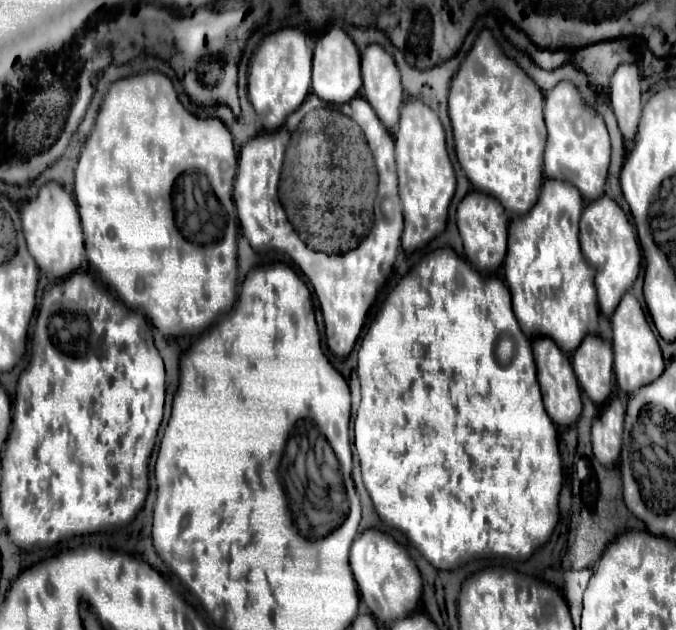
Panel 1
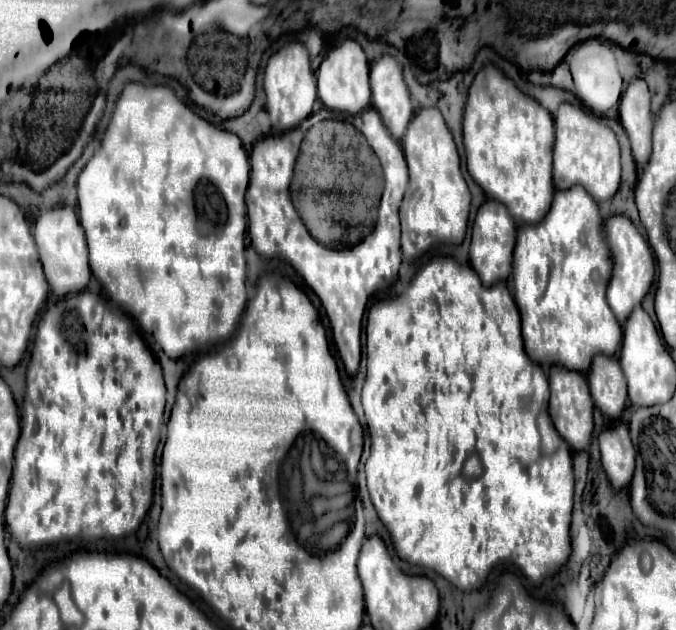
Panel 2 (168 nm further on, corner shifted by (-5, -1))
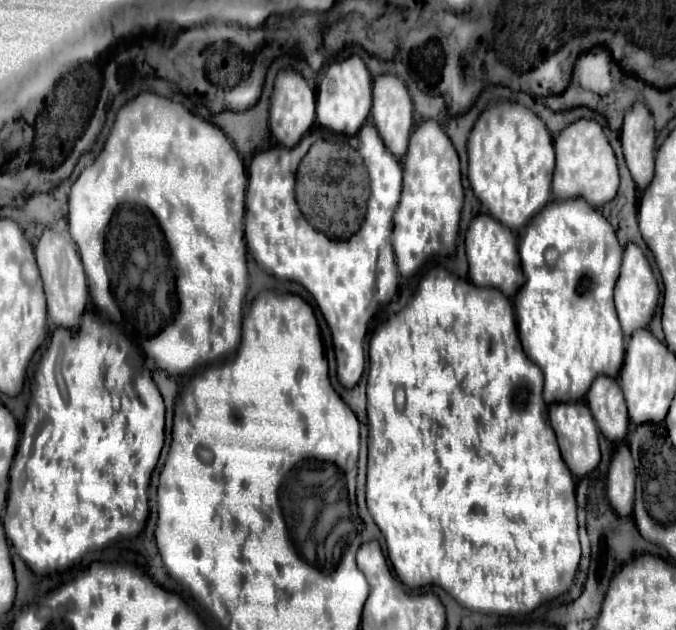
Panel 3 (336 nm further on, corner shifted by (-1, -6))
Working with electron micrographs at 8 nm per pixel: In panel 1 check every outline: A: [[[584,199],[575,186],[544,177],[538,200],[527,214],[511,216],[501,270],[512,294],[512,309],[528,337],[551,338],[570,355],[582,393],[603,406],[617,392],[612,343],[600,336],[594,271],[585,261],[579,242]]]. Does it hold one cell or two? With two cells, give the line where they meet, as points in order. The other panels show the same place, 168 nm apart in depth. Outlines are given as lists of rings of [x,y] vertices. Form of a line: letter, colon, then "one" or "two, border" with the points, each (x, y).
A: two, border (598, 334), (589, 333), (569, 354)

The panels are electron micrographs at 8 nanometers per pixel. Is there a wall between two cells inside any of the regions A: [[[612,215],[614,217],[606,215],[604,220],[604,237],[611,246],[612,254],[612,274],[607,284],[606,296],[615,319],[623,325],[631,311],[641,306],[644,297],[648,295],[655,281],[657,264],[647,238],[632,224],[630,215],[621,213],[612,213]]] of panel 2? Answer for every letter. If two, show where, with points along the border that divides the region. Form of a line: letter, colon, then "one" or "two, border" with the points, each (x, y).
A: one

